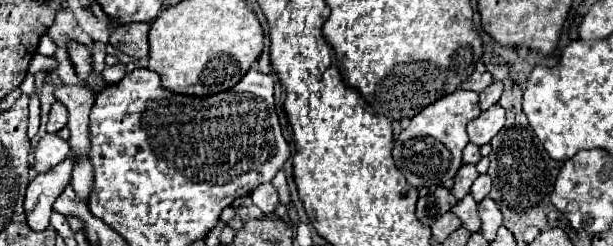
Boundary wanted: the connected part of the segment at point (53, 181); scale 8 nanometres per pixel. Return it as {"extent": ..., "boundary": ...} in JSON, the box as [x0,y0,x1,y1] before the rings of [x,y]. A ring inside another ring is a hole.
{"extent":[23,154,73,230],"boundary":[[[69,154],[47,174],[37,174],[29,182],[23,206],[25,206],[27,224],[33,230],[45,230],[49,226],[53,202],[65,190],[67,182],[71,182],[71,168],[73,168],[73,154]]]}

